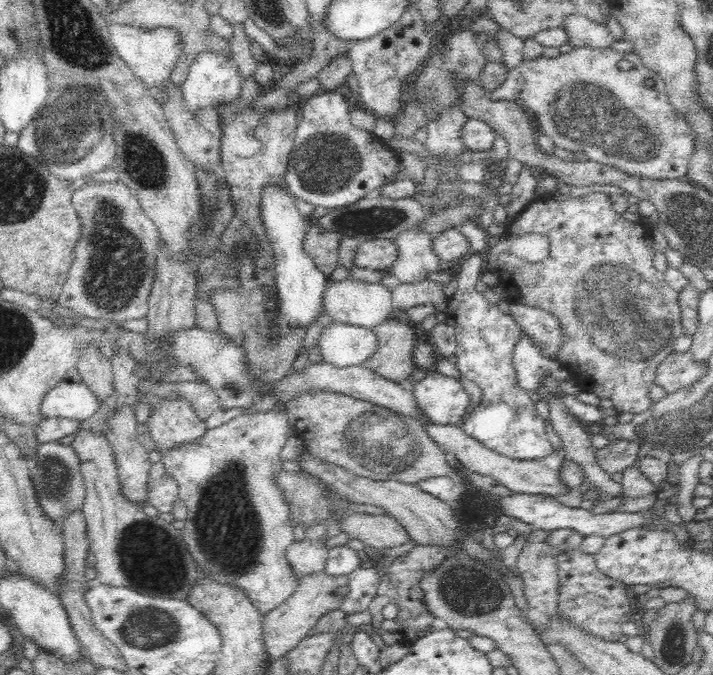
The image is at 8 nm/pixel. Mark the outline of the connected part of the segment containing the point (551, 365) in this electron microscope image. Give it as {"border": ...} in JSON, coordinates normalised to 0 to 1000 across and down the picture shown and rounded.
{"border":[[[738,493],[724,508],[718,535],[724,547],[724,564],[739,582],[752,581],[764,556],[776,557],[783,569],[799,560],[788,538],[763,530],[757,516]]]}

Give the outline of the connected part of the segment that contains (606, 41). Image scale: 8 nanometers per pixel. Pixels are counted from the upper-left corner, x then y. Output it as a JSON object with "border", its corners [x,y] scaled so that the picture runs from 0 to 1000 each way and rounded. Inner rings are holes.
{"border":[[[809,18],[799,21],[791,30],[788,41],[794,44],[797,62],[804,71],[854,71],[863,61],[851,37],[844,37],[844,34],[812,22]]]}

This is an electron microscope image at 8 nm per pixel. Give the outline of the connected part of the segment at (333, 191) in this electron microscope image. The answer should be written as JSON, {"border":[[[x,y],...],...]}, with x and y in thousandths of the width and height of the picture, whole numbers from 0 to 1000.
{"border":[[[449,136],[419,159],[421,176],[414,210],[400,255],[401,277],[412,293],[424,295],[438,305],[463,311],[485,308],[519,292],[522,281],[532,283],[540,273],[571,262],[569,250],[558,241],[554,224],[539,207],[505,193],[492,184],[492,161],[482,145],[471,136]]]}

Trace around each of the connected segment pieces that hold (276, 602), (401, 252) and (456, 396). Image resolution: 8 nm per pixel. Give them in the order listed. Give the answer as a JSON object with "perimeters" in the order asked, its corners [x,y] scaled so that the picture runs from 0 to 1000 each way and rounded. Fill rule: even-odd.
{"perimeters":[[[[388,597],[372,610],[338,613],[313,630],[289,636],[276,653],[223,670],[224,684],[250,716],[251,738],[262,750],[262,766],[252,787],[272,833],[281,844],[292,847],[293,859],[328,865],[342,874],[366,914],[396,898],[415,877],[422,858],[401,831],[404,809],[414,803],[412,779],[405,773],[403,741],[386,716],[386,705],[397,695],[393,670],[404,649],[405,628],[401,607],[396,609],[393,600]]],[[[588,333],[571,338],[555,350],[557,384],[550,406],[564,421],[581,421],[600,413],[603,403],[620,401],[621,393],[606,373],[607,353]]],[[[612,548],[597,551],[576,578],[590,619],[609,628],[647,630],[654,622],[659,590],[645,564]]]]}

